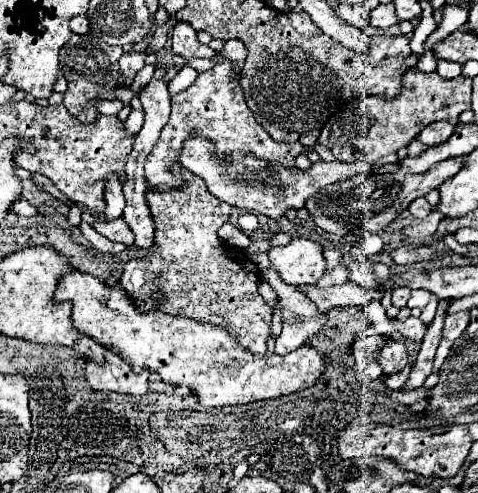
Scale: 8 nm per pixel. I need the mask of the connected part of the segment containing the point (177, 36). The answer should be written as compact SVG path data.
M178 21L172 29L172 51L182 55L184 59L190 57L212 57L214 49L200 43L196 31L186 21Z

